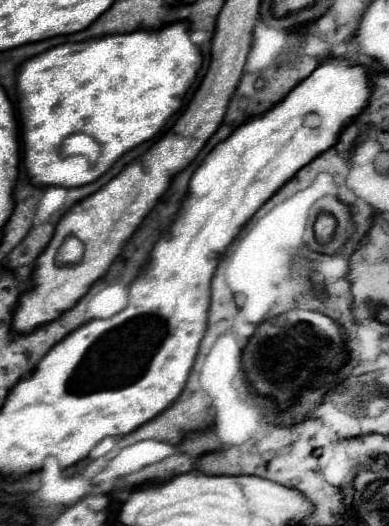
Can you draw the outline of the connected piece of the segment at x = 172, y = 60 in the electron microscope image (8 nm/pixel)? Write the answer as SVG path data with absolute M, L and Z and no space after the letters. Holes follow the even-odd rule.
M175 21L161 29L135 29L131 33L113 33L79 43L57 45L29 61L17 75L17 93L25 123L25 167L35 185L81 187L99 179L125 151L153 139L167 119L183 105L185 93L197 79L203 65L201 47L191 41L191 23ZM73 133L87 133L101 143L99 163L91 165L87 157L63 157L59 143Z

